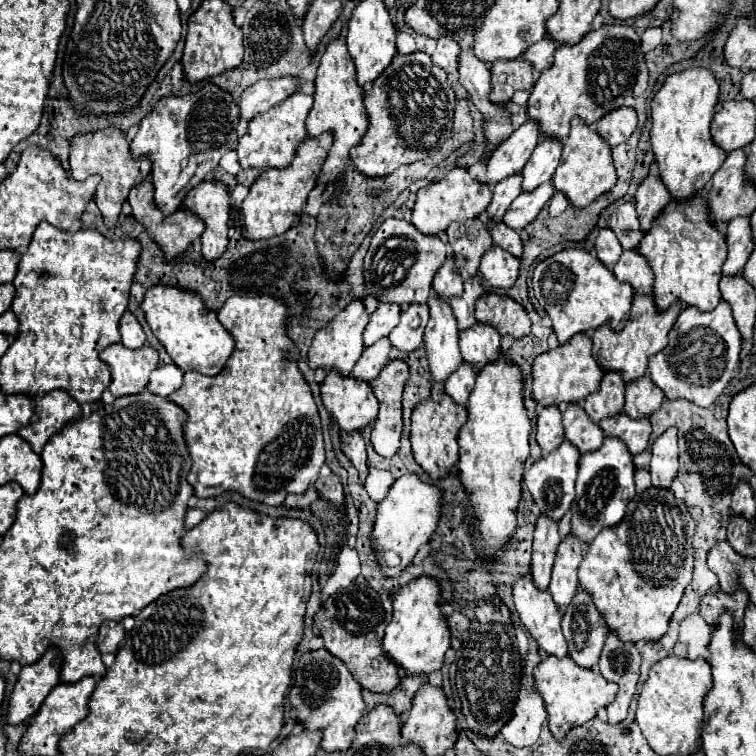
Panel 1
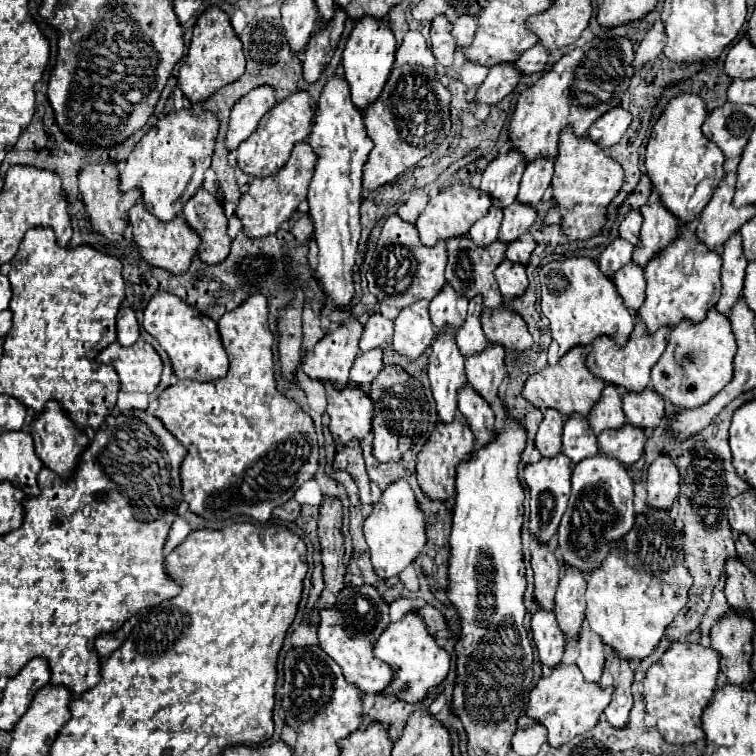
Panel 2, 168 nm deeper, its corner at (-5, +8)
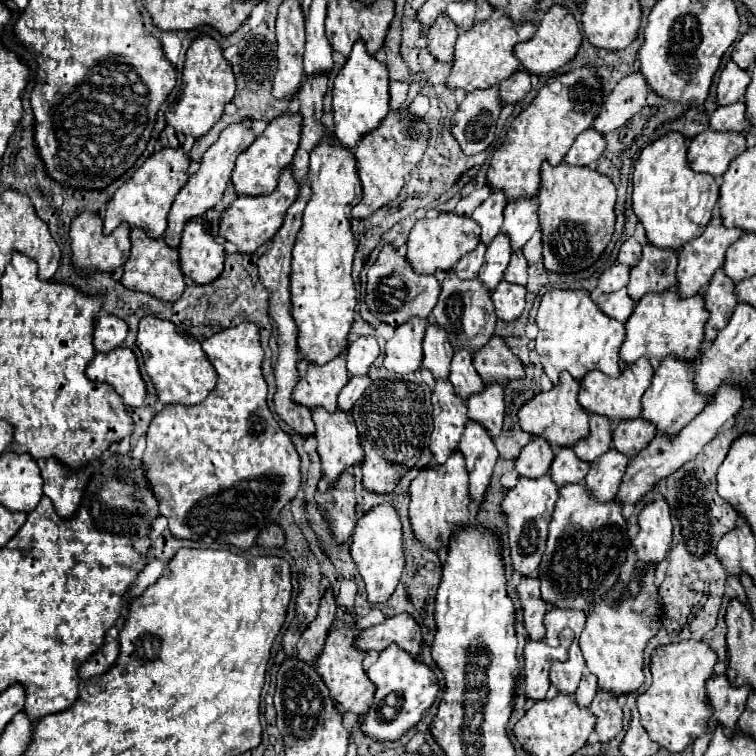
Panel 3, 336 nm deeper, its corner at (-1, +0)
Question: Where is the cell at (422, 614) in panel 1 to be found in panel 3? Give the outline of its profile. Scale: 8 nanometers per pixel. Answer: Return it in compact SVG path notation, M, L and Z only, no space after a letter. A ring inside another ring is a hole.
M388 646L388 650L382 650L378 660L366 670L366 676L376 686L376 694L368 714L360 720L360 730L378 742L400 740L420 722L422 714L434 704L438 694L436 674L426 664L420 664L410 654L404 654L398 646Z

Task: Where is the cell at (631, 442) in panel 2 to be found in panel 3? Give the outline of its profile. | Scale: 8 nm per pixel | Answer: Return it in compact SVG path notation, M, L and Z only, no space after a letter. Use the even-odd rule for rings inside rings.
M608 450L608 454L596 458L596 462L590 464L590 472L584 478L588 494L596 502L614 500L626 466L628 458L624 458L624 454L616 454L614 450Z

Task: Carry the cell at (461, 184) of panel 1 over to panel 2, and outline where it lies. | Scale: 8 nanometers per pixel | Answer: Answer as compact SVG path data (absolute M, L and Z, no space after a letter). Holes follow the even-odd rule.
M454 184L450 188L440 190L430 200L430 204L426 204L424 212L416 220L416 228L418 228L420 240L426 246L434 246L438 238L448 240L448 238L452 238L456 234L468 234L470 226L488 212L490 204L492 204L492 196L490 194L480 192L478 188L468 188L466 184Z

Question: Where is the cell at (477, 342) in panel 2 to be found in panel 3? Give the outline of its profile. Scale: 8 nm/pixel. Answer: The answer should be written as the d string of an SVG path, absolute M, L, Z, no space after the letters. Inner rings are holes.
M458 350L452 358L452 372L450 372L450 382L456 390L456 394L468 402L472 394L478 394L484 390L484 382L480 382L480 376L476 374L472 366L472 356L468 350Z

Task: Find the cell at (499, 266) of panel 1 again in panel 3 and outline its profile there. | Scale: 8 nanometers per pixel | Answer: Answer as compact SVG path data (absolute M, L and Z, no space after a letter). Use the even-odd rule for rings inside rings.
M502 280L500 286L492 292L492 302L496 316L504 322L514 322L520 318L524 304L526 304L526 288L524 286L512 286L510 282Z

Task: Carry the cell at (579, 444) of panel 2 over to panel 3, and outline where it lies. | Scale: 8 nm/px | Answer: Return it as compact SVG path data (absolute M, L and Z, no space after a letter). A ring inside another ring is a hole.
M558 450L552 466L550 466L550 478L554 480L554 484L558 488L566 486L566 484L578 484L584 480L584 476L588 474L588 464L580 462L580 458L576 458L574 450Z

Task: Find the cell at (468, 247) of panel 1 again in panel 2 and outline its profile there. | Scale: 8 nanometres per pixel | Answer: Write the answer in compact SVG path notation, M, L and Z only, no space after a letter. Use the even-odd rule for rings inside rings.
M456 236L446 240L448 246L448 266L446 266L446 282L450 286L456 286L460 294L468 294L468 298L474 298L476 294L484 296L486 308L500 308L502 306L502 294L498 290L494 268L504 260L506 244L496 240L490 246L478 246L470 236Z

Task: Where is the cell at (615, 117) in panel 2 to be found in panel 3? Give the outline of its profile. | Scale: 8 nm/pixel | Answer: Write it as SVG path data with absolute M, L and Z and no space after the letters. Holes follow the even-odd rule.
M588 128L584 130L572 144L572 148L568 150L568 154L564 156L564 164L568 166L594 166L596 160L602 156L606 148L606 140L602 134L596 134L596 130Z

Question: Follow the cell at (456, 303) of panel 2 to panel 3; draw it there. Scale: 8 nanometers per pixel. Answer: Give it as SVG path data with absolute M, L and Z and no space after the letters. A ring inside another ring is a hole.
M430 324L424 336L424 360L422 366L432 372L436 380L444 380L450 376L452 348L448 346L448 334L440 330L436 324Z

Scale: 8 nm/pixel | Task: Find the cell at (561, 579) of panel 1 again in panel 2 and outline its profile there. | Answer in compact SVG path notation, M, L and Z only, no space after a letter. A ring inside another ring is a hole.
M564 566L564 574L556 590L554 614L558 618L558 626L566 634L566 640L578 638L584 622L584 586L586 574L576 566Z

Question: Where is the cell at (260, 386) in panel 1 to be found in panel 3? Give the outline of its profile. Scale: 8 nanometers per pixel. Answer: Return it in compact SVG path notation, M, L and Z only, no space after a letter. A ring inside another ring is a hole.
M240 324L240 326L234 326L234 328L222 330L220 334L214 334L208 340L204 340L202 350L206 352L210 364L214 366L214 370L218 374L218 384L208 394L208 398L204 402L200 402L196 406L174 406L174 404L170 404L170 406L164 406L152 418L150 428L146 432L146 452L144 452L144 466L146 468L144 468L144 474L146 474L146 480L148 480L148 486L150 486L152 494L158 500L158 512L168 520L168 530L172 532L172 536L192 540L200 548L218 550L218 548L222 548L226 544L232 544L232 546L236 546L240 550L248 550L250 546L254 546L256 536L260 534L260 530L270 526L272 524L270 520L276 520L280 510L298 492L298 488L300 488L300 458L298 458L298 452L296 452L290 436L280 430L278 422L274 420L274 416L272 416L272 412L268 410L268 404L266 404L266 382L264 382L262 368L260 368L260 364L264 360L264 350L262 350L260 340L258 340L258 328L252 326L252 324Z

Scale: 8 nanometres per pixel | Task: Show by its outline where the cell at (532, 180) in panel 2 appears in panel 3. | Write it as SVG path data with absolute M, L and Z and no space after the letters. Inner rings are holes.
M520 198L520 202L510 202L504 208L504 224L500 232L510 238L512 252L522 250L522 246L532 238L536 230L536 198Z

